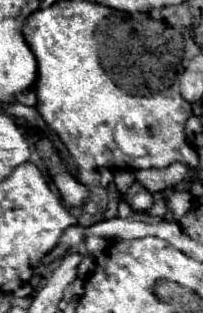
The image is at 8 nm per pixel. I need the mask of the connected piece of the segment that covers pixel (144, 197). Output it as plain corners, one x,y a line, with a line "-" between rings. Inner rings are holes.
140,192
134,198
130,198
130,206
136,212
146,212
152,206
152,196
148,192

